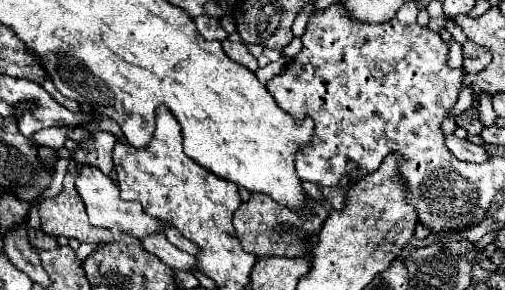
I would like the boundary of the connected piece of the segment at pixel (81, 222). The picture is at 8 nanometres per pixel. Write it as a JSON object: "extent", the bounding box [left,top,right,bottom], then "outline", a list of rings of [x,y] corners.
{"extent":[38,159,112,243],"outline":[[[70,159],[62,193],[38,205],[42,231],[54,237],[64,235],[68,239],[78,239],[82,243],[110,243],[112,239],[108,231],[100,231],[88,223],[84,203],[74,183],[76,183],[76,163]]]}

